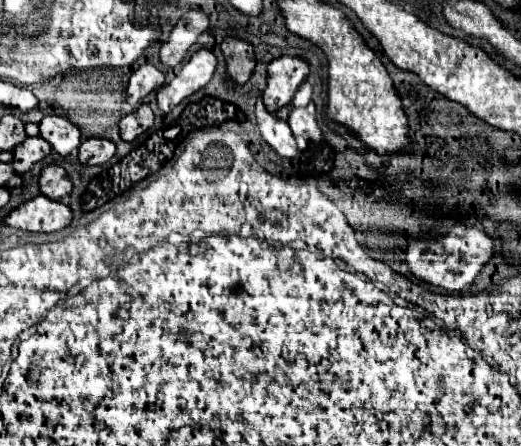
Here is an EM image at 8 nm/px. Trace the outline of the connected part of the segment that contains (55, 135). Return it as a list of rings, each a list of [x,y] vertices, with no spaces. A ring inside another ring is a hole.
[[[46,115],[40,123],[40,137],[50,143],[52,151],[66,157],[80,145],[80,131],[72,125],[66,117],[60,115]]]

